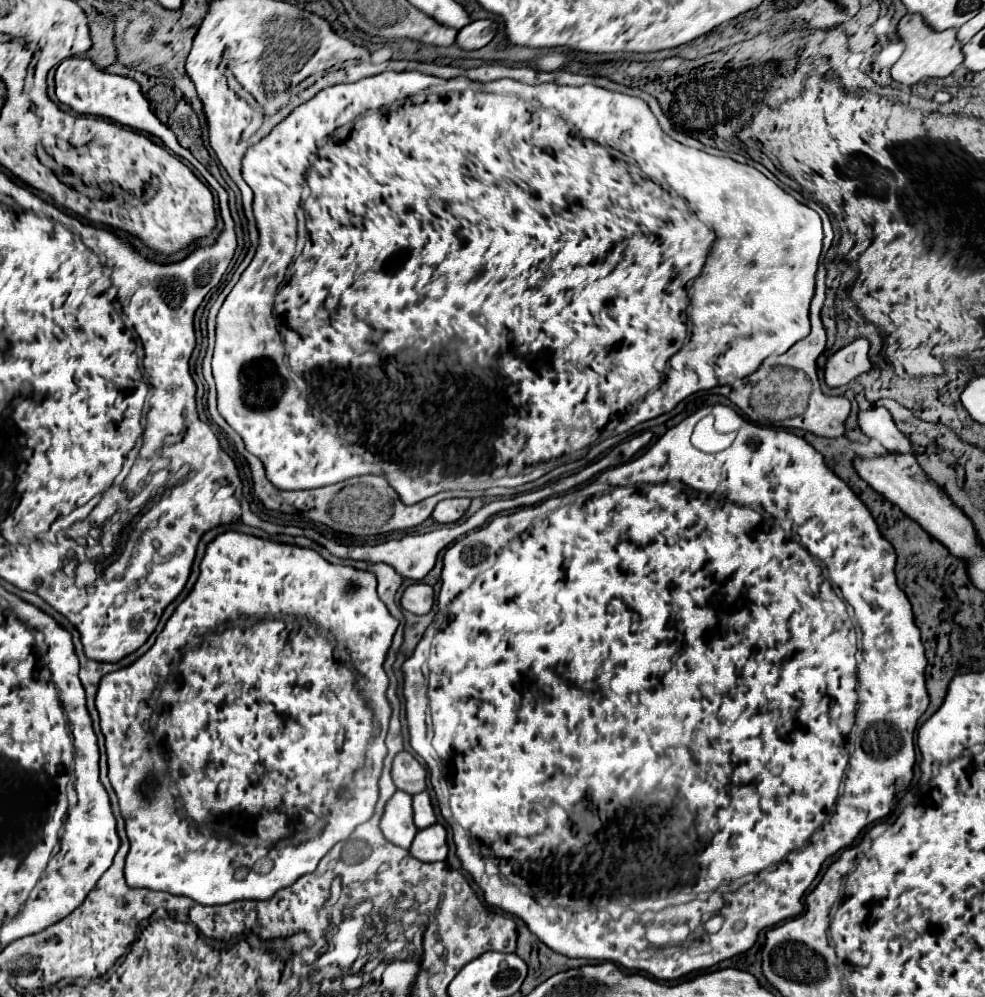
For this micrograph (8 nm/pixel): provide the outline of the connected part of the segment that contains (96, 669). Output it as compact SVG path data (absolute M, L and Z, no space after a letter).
M80 656L80 680L86 688L86 696L88 696L88 706L94 708L94 696L96 696L96 688L98 682L104 674L112 672L112 670L120 670L122 666L128 664L128 658L120 660L120 662L112 662L112 664L104 664L104 662L96 662L90 660L86 656Z

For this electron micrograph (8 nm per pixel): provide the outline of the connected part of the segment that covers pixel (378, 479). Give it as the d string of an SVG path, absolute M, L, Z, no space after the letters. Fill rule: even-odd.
M248 454L244 456L250 464L252 470L252 480L254 480L254 494L262 500L262 504L270 510L278 510L278 512L302 512L306 514L310 520L320 522L330 526L332 530L344 532L344 534L354 534L354 536L374 536L374 534L392 533L394 530L408 530L422 524L434 510L434 506L444 500L444 498L452 498L452 496L468 496L474 498L478 494L472 492L462 492L462 490L454 490L454 492L442 492L436 494L432 498L426 498L418 504L406 506L396 490L386 482L386 478L382 476L356 476L350 478L346 482L338 482L332 486L322 486L322 488L314 488L314 490L300 490L300 492L286 492L286 490L278 490L264 474L264 466L262 462Z

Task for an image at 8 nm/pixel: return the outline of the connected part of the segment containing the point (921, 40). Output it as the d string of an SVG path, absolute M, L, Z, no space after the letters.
M906 14L898 22L896 34L904 42L904 52L896 60L896 64L892 66L890 74L900 84L908 84L910 86L910 84L920 82L922 78L944 78L944 76L950 76L956 70L956 66L964 60L962 50L960 50L960 42L956 40L956 30L936 32L924 22L924 18L920 14Z

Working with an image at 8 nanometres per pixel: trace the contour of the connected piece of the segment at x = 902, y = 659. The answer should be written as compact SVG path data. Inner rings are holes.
M716 404L716 406L706 406L706 408L700 408L700 410L696 410L696 412L694 412L694 414L690 414L690 416L688 416L688 418L684 418L684 420L682 420L682 422L680 422L680 424L678 424L678 426L674 426L674 428L670 428L670 430L668 430L668 432L666 432L666 434L664 434L664 436L662 436L662 438L658 438L658 442L656 442L656 444L652 444L652 446L650 446L650 448L648 448L648 450L646 450L646 452L644 452L644 454L642 454L642 456L638 456L638 458L636 458L636 460L630 460L630 462L626 462L626 464L620 464L620 466L614 466L614 468L610 468L610 470L606 470L606 472L602 472L602 476L598 476L598 478L595 478L595 479L593 479L593 480L592 480L592 481L591 481L591 482L589 482L589 483L587 483L587 484L586 484L586 485L584 485L584 486L581 486L581 487L580 487L580 488L576 488L576 489L575 489L575 490L574 490L574 491L573 491L573 490L571 490L571 491L569 491L569 492L567 492L567 493L566 493L566 494L562 494L562 495L558 495L558 496L552 496L552 497L549 497L549 498L548 498L548 499L546 499L546 500L544 500L544 501L542 501L542 502L540 502L540 503L538 503L538 504L536 504L536 505L533 505L533 506L528 506L528 508L522 508L522 510L518 510L518 512L512 512L512 514L500 514L500 516L496 516L496 518L492 518L492 522L488 522L488 526L484 526L484 528L480 528L480 530L474 530L474 532L470 532L470 534L466 534L466 536L464 536L464 538L462 538L462 540L458 540L458 542L456 542L456 544L452 544L452 546L450 546L450 548L448 548L448 550L446 550L446 554L444 554L444 572L442 572L442 590L440 590L440 594L438 594L438 597L437 597L437 606L438 606L438 620L435 620L435 621L439 621L439 622L440 622L440 623L441 623L441 624L440 624L440 626L441 626L441 625L446 625L446 626L444 626L444 628L439 628L439 627L438 627L438 629L437 629L437 631L435 631L435 633L434 633L434 635L433 635L433 638L432 638L432 641L431 641L431 644L428 644L428 638L424 638L424 640L422 640L422 642L420 642L420 644L418 644L418 646L416 646L416 650L414 650L414 654L412 654L412 656L410 656L410 658L408 658L408 660L406 660L406 662L404 662L404 666L402 666L402 670L404 670L404 696L406 696L406 720L408 720L408 730L410 730L410 744L412 744L412 748L414 748L414 750L416 750L416 754L420 754L420 756L422 756L422 758L424 758L424 760L426 760L426 762L428 762L428 764L430 764L430 768L440 768L440 760L442 760L442 772L440 772L440 778L442 778L442 786L444 786L444 784L446 784L446 786L448 786L448 788L450 788L450 797L449 797L449 800L448 800L448 808L445 808L445 805L444 805L444 804L441 804L441 803L440 803L440 804L439 804L439 806L440 806L440 811L441 811L441 815L442 815L442 816L443 816L443 818L444 818L444 819L445 819L445 821L446 821L446 822L447 822L447 823L448 823L448 824L449 824L449 826L450 826L450 827L451 827L451 829L452 829L452 834L453 834L453 840L454 840L454 843L455 843L455 846L456 846L456 854L457 854L457 856L458 856L458 858L460 858L460 861L461 861L461 862L462 862L462 866L464 866L464 868L466 868L466 870L468 870L468 872L470 872L470 874L472 874L472 876L474 876L474 880L476 880L476 884L478 884L478 886L480 886L480 888L482 888L482 890L484 890L484 898L486 898L486 902L488 902L488 904L492 904L492 906L498 906L498 908L502 908L502 910L506 910L506 912L510 912L510 914L514 914L514 916L518 916L518 918L522 918L522 920L524 920L524 922L526 922L526 924L528 924L528 928L530 928L530 930L532 930L532 932L534 932L534 934L536 934L536 936L538 936L538 938L540 938L540 940L542 940L542 942L544 942L544 944L548 944L548 948L552 948L552 950L556 950L556 952L560 952L560 954L564 954L564 956L570 956L570 958L588 958L588 960L608 960L608 962L616 962L616 964L622 964L622 966L624 966L624 968L630 968L630 970L644 970L644 972L648 972L648 974L652 974L652 976L654 976L654 978L658 978L658 980L680 980L680 978L684 978L684 976L688 976L688 974L692 974L692 972L698 972L698 970L706 970L706 968L710 968L710 966L714 966L714 964L718 964L718 962L722 962L722 960L726 960L726 958L732 958L732 956L736 956L736 954L742 954L742 952L746 952L746 950L750 950L750 948L752 948L752 946L754 946L754 944L756 944L756 940L758 940L758 936L760 936L760 932L762 932L762 930L766 930L766 928L772 928L772 926L776 926L776 924L780 924L780 922L784 922L784 920L788 920L788 918L794 918L794 916L798 916L798 914L800 914L800 912L802 912L802 910L804 910L804 892L806 892L806 890L808 890L808 886L810 886L810 884L812 884L812 882L814 882L814 878L816 878L816 876L818 876L818 872L820 872L820 870L822 870L822 866L824 866L824 862L826 862L826 860L828 860L828 858L832 858L832 856L834 856L834 854L836 854L836 852L838 852L838 850L842 850L842 848L848 848L848 846L852 846L852 844L854 844L854 840L856 840L856 838L858 838L858 836L860 836L860 834L862 834L862 832L864 832L864 830L866 830L866 828L868 828L868 826L872 826L872 824L874 824L874 822L878 822L878 820L882 820L882 818L886 818L886 816L890 816L890 812L892 812L892 802L894 802L894 796L896 796L896 790L898 790L898 784L900 784L900 786L908 786L908 784L910 784L910 782L912 782L912 778L914 778L914 764L916 764L916 750L914 750L914 730L916 730L916 726L918 726L918 720L920 720L920 718L922 718L922 714L924 714L924 712L926 712L926 708L928 708L928 704L930 704L930 698L928 698L928 692L926 692L926 676L924 676L924 668L926 668L926 656L924 656L924 647L923 647L923 645L922 645L922 642L921 642L921 638L920 638L920 630L918 630L918 628L916 628L916 624L914 624L914 614L912 614L912 606L910 606L910 602L908 602L908 598L906 598L906 594L904 594L904 592L902 592L902 590L900 590L900 586L898 586L898 582L896 582L896 576L894 576L894 564L896 564L896 552L894 552L894 548L892 548L892 544L890 544L890 542L888 542L888 540L886 540L886 538L884 538L884 536L882 536L882 534L880 534L880 530L878 530L878 526L876 526L876 522L874 522L874 518L872 518L872 514L870 514L870 510L868 510L868 508L866 508L866 506L864 506L864 502L862 502L862 500L860 500L860 498L858 498L858 496L856 496L856 494L854 494L854 492L852 492L852 490L850 490L850 486L848 486L848 484L846 484L846 482L844 482L844 480L842 480L842 478L838 478L838 476L836 476L836 474L834 474L834 472L832 472L832 470L830 470L830 468L828 468L828 466L826 466L826 462L824 462L824 456L822 456L822 454L820 454L820 452L816 452L816 450L814 450L814 448L812 448L812 446L810 446L810 444L808 444L808 442L806 442L806 440L804 440L804 438L800 438L800 436L796 436L796 434L790 434L790 432L786 432L786 430L772 430L772 428L762 428L762 426L756 426L756 424L750 424L750 422L748 422L748 420L744 420L744 418L742 418L742 416L740 416L740 414L736 414L736 412L734 412L734 410L732 410L732 408L730 408L730 406L722 406L722 404ZM706 414L714 414L714 416L716 416L716 418L718 418L718 422L722 422L722 424L728 424L728 426L730 426L730 428L732 428L732 430L736 430L736 440L734 440L734 442L732 442L732 446L730 446L730 448L726 448L726 450L722 450L722 452L718 452L718 454L706 454L706 452L702 452L702 450L698 450L698 448L694 448L694 446L692 446L692 444L690 444L690 434L692 434L692 430L694 430L694 426L696 426L696 422L698 422L698 420L700 420L700 418L704 418L704 416L706 416ZM776 520L790 520L790 522L792 522L792 524L794 524L794 526L796 526L796 534L798 534L798 538L800 538L800 540L802 540L802 544L804 544L804 546L802 546L802 544L800 544L800 540L796 540L796 538L794 538L794 536L790 536L790 534L786 534L786 532L784 532L784 530L782 530L782 526L778 526L778 522L776 522ZM812 556L814 556L814 558L816 558L816 560L818 560L818 562L820 562L820 564L822 564L822 566L826 566L826 568L828 568L828 574L830 574L830 580L832 580L832 584L830 584L830 582L828 582L828 580L826 580L826 578L824 578L824 576L822 576L822 568L820 568L820 566L818 566L818 564L816 564L816 562L814 562L814 558L812 558ZM848 612L854 612L854 618L856 618L856 622L858 622L858 624L860 624L860 628L862 628L862 634L864 634L864 638L862 638L862 644L864 644L864 648L862 648L862 651L861 651L861 650L858 650L858 652L857 652L857 653L856 653L856 634L854 634L854 630L852 630L852 620L850 620L850 616L848 616ZM856 661L857 661L857 666L858 666L858 665L859 665L859 664L860 664L860 663L861 663L861 661L862 661L862 664L860 664L860 668L858 668L858 696L856 696ZM426 710L430 710L430 712L432 712L432 732L428 732L428 726L426 726ZM852 726L854 726L854 732L852 732L852 738L854 738L854 754L852 754L852 756L850 756L850 764L848 764L848 744L846 744L846 740L848 740L848 732L850 732L850 728L852 728ZM844 770L846 770L846 782L844 782L844 790L842 790L842 792L840 792L840 796L838 796L838 786L840 786L840 780L842 780L842 774L844 774ZM828 812L832 812L832 818L830 818L830 820L828 820L828 822L824 822L824 816L828 816ZM483 856L486 856L486 858L492 858L492 862L494 862L494 864L496 864L496 868L498 868L498 872L500 872L500 874L498 874L498 875L490 875L490 874L486 874L486 869L485 869L485 867L484 867L484 859L485 859L485 858L484 858L484 857L483 857ZM598 874L636 874L636 876L598 876ZM616 892L644 892L644 896L630 896L630 895L622 895L622 897L617 897L617 896L616 896ZM709 910L715 910L715 911L716 911L716 912L717 912L717 914L718 914L718 915L720 915L720 916L724 916L724 923L723 923L723 925L722 925L722 928L720 928L720 930L718 930L718 932L716 932L716 933L713 933L713 934L712 934L712 935L710 935L710 936L708 936L708 939L707 939L707 940L703 940L703 939L702 939L702 940L701 940L701 941L698 941L698 942L699 942L699 943L698 943L698 942L697 942L697 941L696 941L696 940L697 940L697 939L699 939L699 938L702 938L702 937L691 937L691 934L692 934L692 933L693 933L693 932L694 932L694 931L695 931L695 930L696 930L696 929L697 929L697 928L699 928L699 926L700 926L700 925L701 925L701 923L703 923L703 920L707 920L707 918L704 918L704 916L712 916L712 915L707 915L707 911L709 911Z

